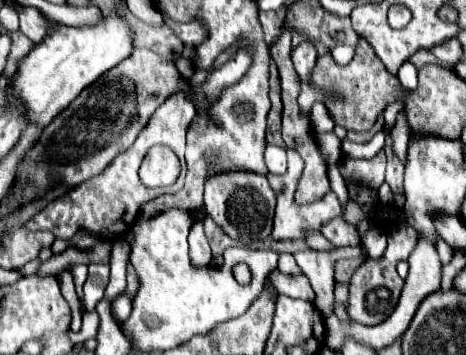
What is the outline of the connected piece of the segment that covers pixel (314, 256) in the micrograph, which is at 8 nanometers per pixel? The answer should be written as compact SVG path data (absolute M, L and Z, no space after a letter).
M362 245L343 247L333 251L316 251L307 249L297 253L297 265L308 277L315 293L313 303L323 317L331 313L334 303L334 267L339 259L343 258L368 258L367 250Z

